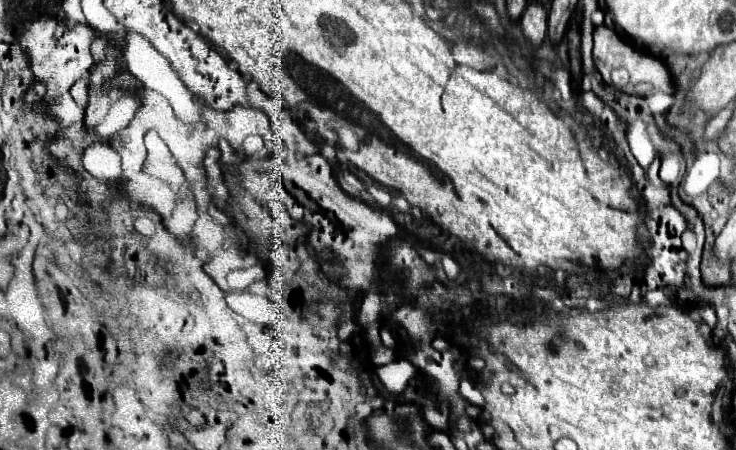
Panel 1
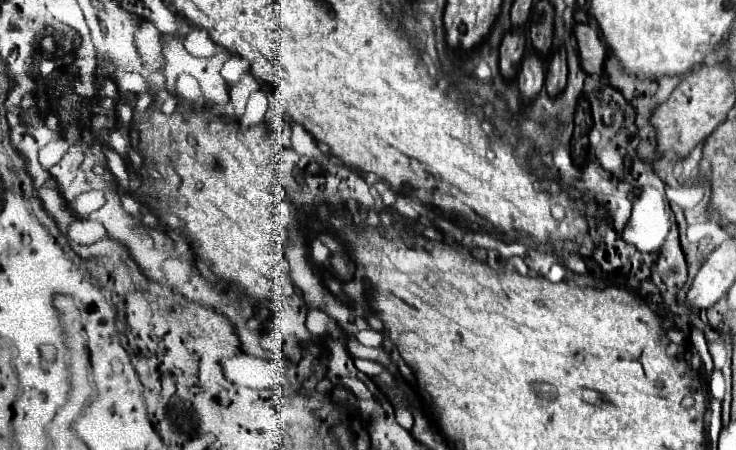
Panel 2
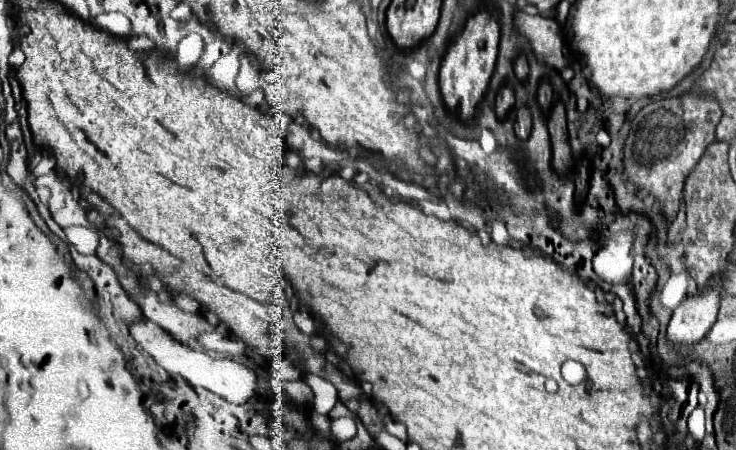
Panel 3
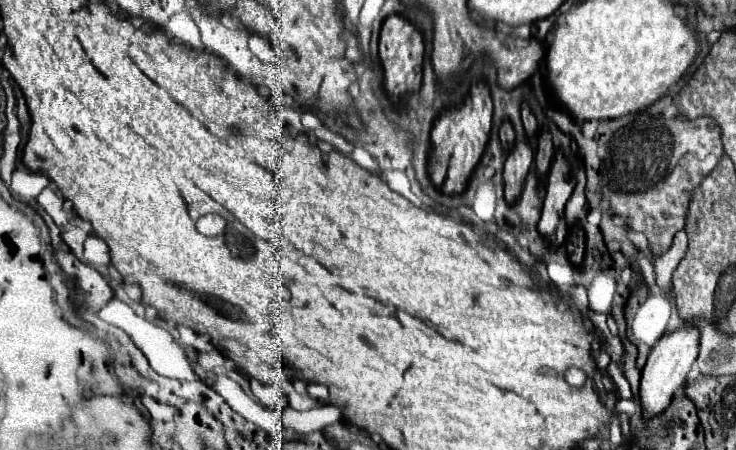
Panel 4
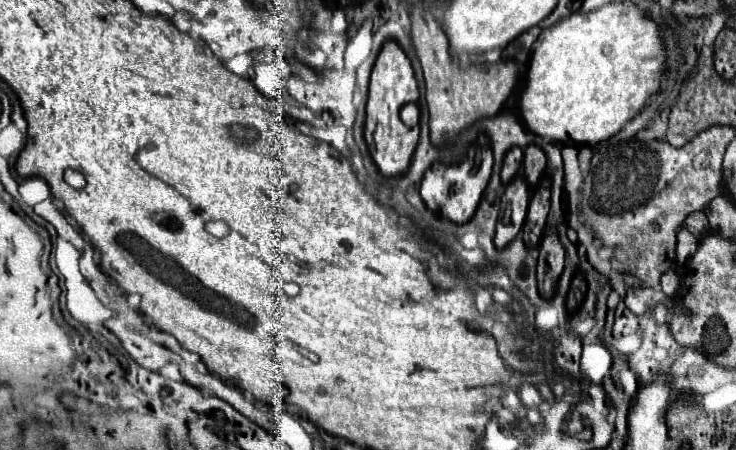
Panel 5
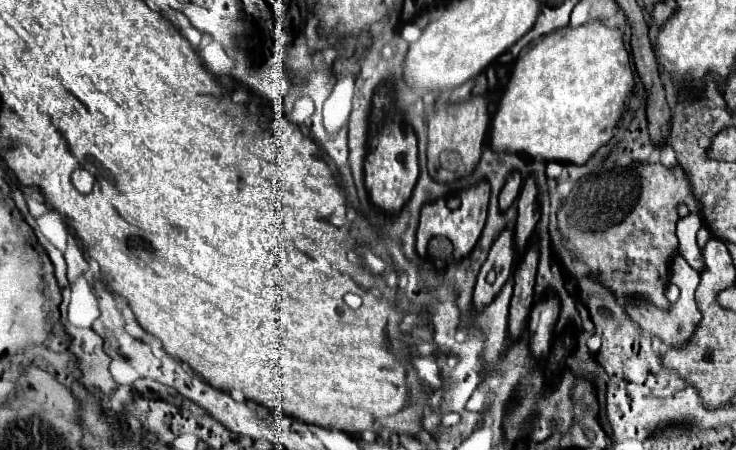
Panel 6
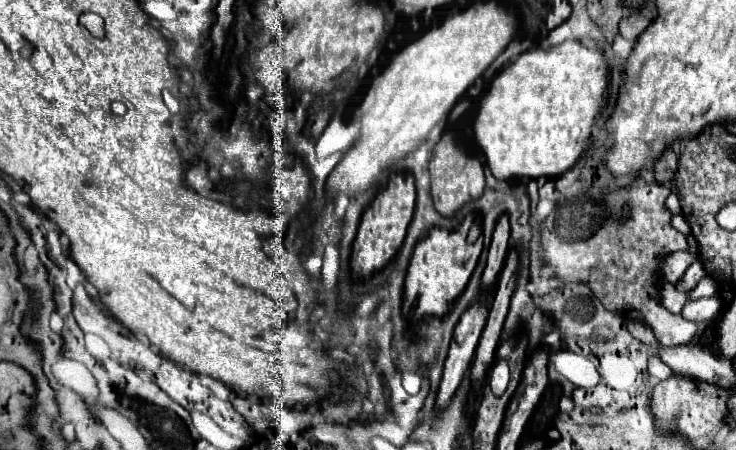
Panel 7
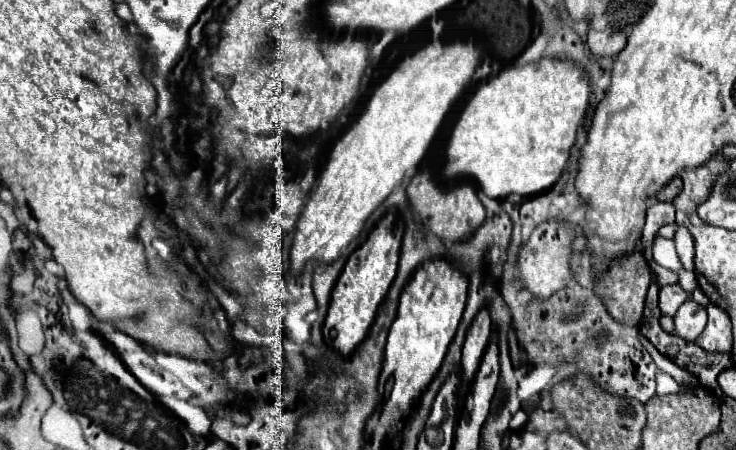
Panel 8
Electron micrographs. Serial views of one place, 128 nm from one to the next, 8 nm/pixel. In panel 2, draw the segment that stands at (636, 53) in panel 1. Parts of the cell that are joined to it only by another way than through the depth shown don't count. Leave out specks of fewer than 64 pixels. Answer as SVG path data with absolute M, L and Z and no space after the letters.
M580 24L574 26L574 32L578 38L578 52L580 52L580 60L582 60L584 70L594 76L604 76L606 48L604 48L604 42L600 40L600 34L594 28L586 30Z

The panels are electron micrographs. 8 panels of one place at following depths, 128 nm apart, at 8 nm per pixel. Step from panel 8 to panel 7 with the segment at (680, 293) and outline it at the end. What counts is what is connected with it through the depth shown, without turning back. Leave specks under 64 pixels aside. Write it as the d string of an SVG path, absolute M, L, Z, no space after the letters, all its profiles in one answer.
M696 261L686 270L686 274L684 274L684 284L678 282L678 290L688 295L688 292L690 292L704 276L706 276L706 271L701 262Z

